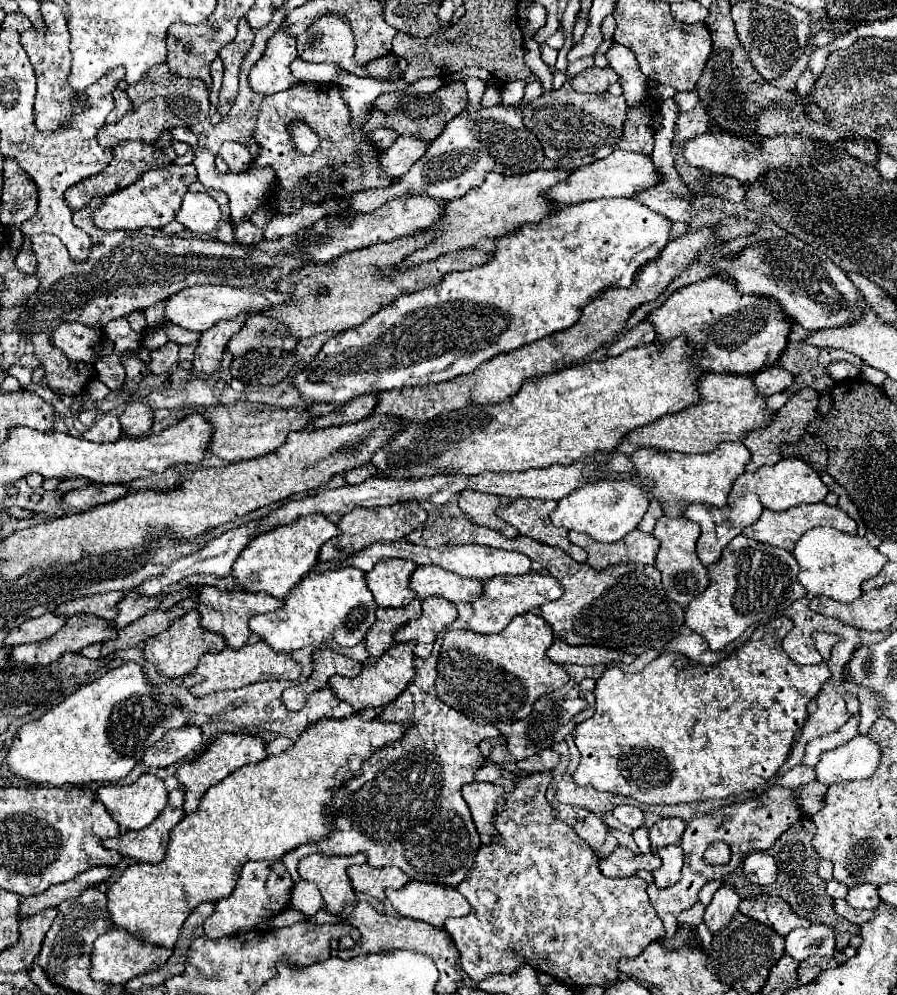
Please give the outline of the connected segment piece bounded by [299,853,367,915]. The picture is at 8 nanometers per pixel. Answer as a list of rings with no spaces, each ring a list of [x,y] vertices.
[[[355,853],[349,857],[343,855],[307,855],[299,861],[299,875],[305,881],[313,881],[323,899],[325,899],[325,907],[333,913],[333,915],[341,915],[347,907],[353,907],[357,903],[355,891],[351,889],[349,877],[345,873],[345,867],[349,865],[363,865],[367,861],[365,853]]]

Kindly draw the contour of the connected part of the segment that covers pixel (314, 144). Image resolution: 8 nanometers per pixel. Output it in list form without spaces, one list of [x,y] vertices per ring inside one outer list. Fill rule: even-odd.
[[[303,123],[293,125],[291,139],[295,143],[295,149],[299,149],[301,153],[313,153],[319,147],[319,137]]]

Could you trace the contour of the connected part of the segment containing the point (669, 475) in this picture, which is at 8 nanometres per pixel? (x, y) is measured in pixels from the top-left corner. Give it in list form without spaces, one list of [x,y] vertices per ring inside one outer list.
[[[739,441],[721,443],[715,453],[703,453],[703,455],[685,455],[685,453],[673,453],[673,451],[661,451],[653,447],[645,447],[629,455],[635,469],[639,469],[641,475],[653,479],[655,483],[649,489],[649,495],[657,499],[663,505],[663,511],[667,517],[681,517],[685,505],[689,503],[703,503],[713,507],[725,507],[727,505],[727,493],[731,491],[733,481],[745,473],[745,467],[751,459],[749,449]]]

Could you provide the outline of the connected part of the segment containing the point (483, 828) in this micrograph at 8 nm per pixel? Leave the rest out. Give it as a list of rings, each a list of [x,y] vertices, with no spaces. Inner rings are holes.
[[[467,783],[463,785],[463,799],[467,801],[477,833],[481,837],[481,843],[491,843],[497,835],[493,827],[493,815],[497,801],[503,797],[503,787],[495,783]]]

